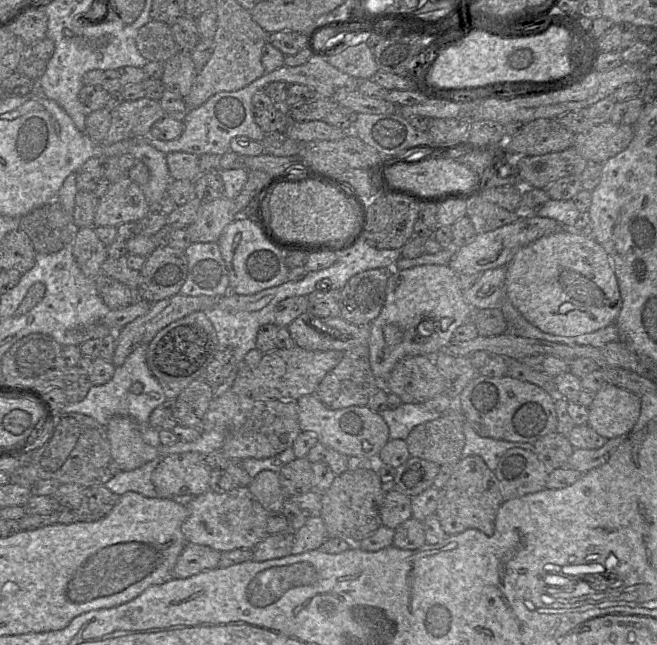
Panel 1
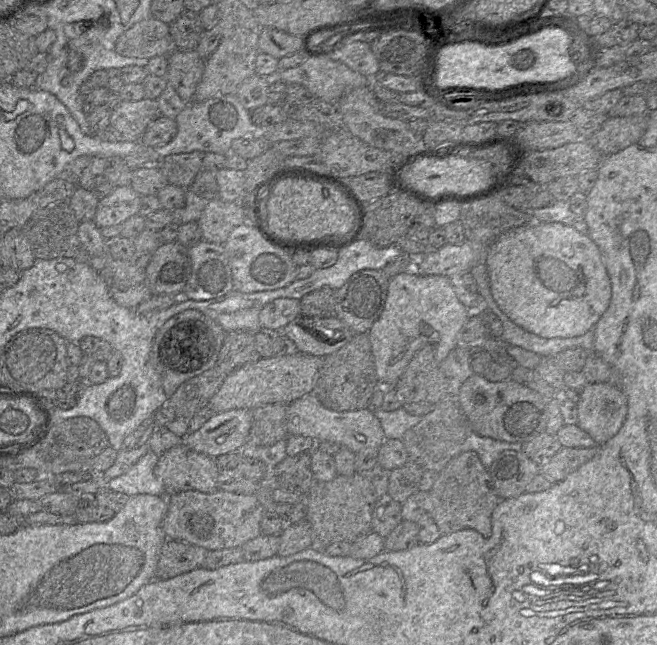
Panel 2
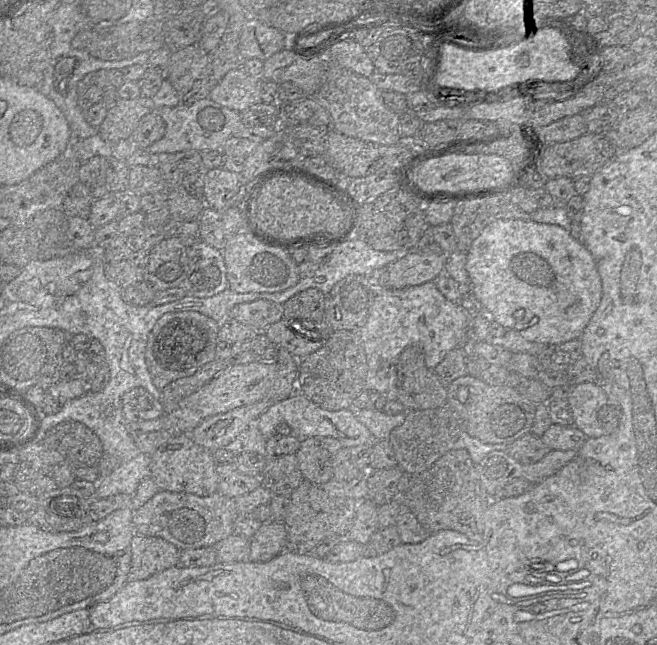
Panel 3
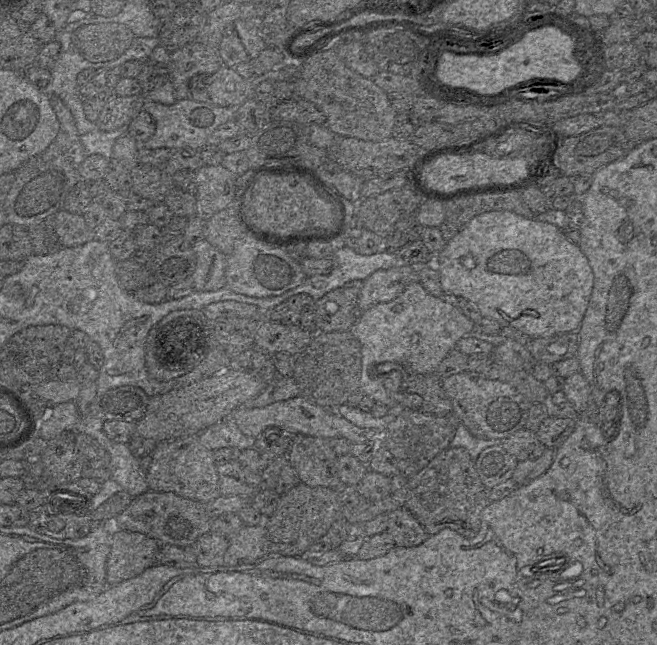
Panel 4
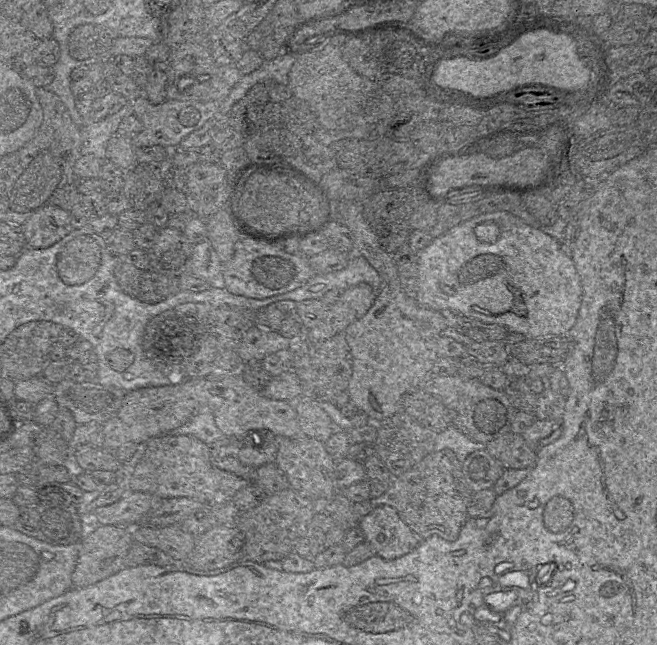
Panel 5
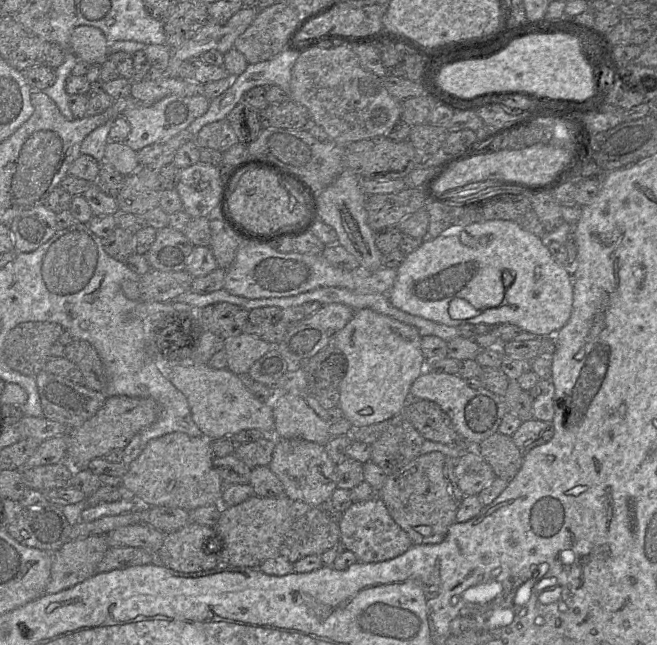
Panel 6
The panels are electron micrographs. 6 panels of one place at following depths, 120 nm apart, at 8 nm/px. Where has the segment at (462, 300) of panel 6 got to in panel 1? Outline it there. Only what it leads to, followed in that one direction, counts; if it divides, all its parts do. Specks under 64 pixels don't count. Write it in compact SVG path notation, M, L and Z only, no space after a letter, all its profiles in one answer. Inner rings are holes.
M569 228L541 237L515 253L506 265L505 298L542 332L564 337L614 324L622 305L607 252L591 235Z

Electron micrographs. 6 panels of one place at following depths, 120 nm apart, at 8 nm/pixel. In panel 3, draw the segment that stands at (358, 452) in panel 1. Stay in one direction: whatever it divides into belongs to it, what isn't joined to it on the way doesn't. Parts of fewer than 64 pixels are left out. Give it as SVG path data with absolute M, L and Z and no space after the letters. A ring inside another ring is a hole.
M298 392L269 407L255 422L255 425L266 439L275 436L283 437L282 434L277 433L277 426L281 424L289 425L291 435L299 439L335 438L344 448L363 445L373 440L372 434L368 428L357 419L354 410L325 410Z

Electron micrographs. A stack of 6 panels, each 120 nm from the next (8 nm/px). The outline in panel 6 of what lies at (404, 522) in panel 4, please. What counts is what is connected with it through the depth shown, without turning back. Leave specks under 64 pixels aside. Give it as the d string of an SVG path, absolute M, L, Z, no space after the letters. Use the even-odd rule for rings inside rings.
M374 495L372 498L353 503L340 514L340 544L344 550L355 554L357 562L374 563L395 558L406 552L412 542L407 533L391 517L384 502Z

